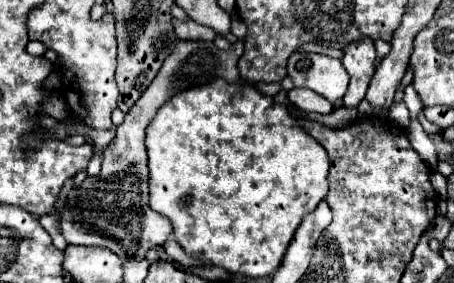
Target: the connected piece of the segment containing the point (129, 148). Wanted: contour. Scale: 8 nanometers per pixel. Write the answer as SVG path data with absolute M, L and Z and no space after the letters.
M178 40L172 54L164 60L160 72L152 80L152 84L146 88L146 92L140 96L140 100L128 110L122 126L116 128L116 138L108 144L108 148L102 152L102 168L98 176L88 176L80 186L72 186L68 198L66 198L66 208L60 212L60 232L64 234L64 240L68 244L84 244L84 246L106 246L112 248L120 258L132 258L132 260L144 260L146 252L150 248L164 246L170 236L172 236L172 224L168 218L156 214L148 206L148 160L146 160L146 146L144 146L144 130L156 110L170 100L176 92L182 92L184 88L200 86L206 84L214 78L224 78L228 82L240 82L238 76L238 58L242 56L242 40L232 42L232 50L218 50L214 42L204 42L204 40Z

